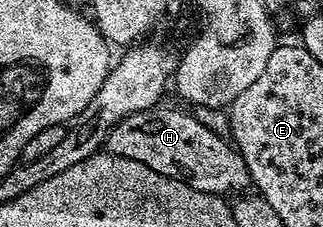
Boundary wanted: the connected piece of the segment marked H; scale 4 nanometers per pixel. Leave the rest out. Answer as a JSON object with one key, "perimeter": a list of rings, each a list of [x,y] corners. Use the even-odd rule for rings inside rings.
{"perimeter":[[[159,103],[152,109],[136,111],[120,119],[120,123],[116,123],[110,134],[106,136],[105,152],[111,157],[127,157],[136,163],[144,163],[144,167],[152,167],[152,171],[168,179],[185,181],[198,193],[212,193],[216,197],[225,198],[226,193],[238,195],[249,190],[252,185],[250,172],[238,150],[225,136],[209,130],[193,112],[182,109],[169,109],[166,103]]]}

